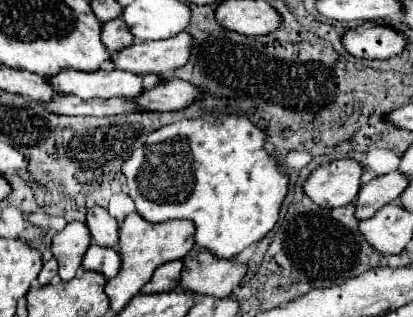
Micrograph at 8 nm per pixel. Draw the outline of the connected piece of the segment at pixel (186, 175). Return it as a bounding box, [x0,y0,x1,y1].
[122,115,288,259]

